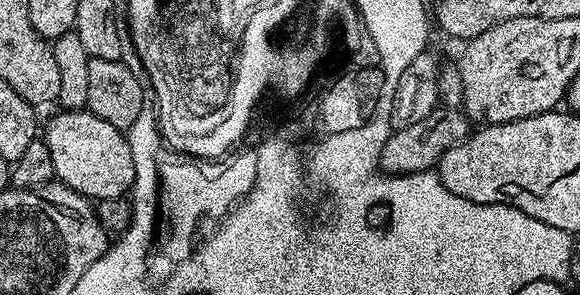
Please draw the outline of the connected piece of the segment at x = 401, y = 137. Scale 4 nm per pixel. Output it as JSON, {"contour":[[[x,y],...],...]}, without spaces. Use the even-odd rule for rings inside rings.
{"contour":[[[436,106],[419,121],[410,121],[394,129],[379,154],[382,171],[397,176],[430,172],[446,152],[466,140],[472,131],[473,124],[468,120],[466,112],[459,108]]]}

